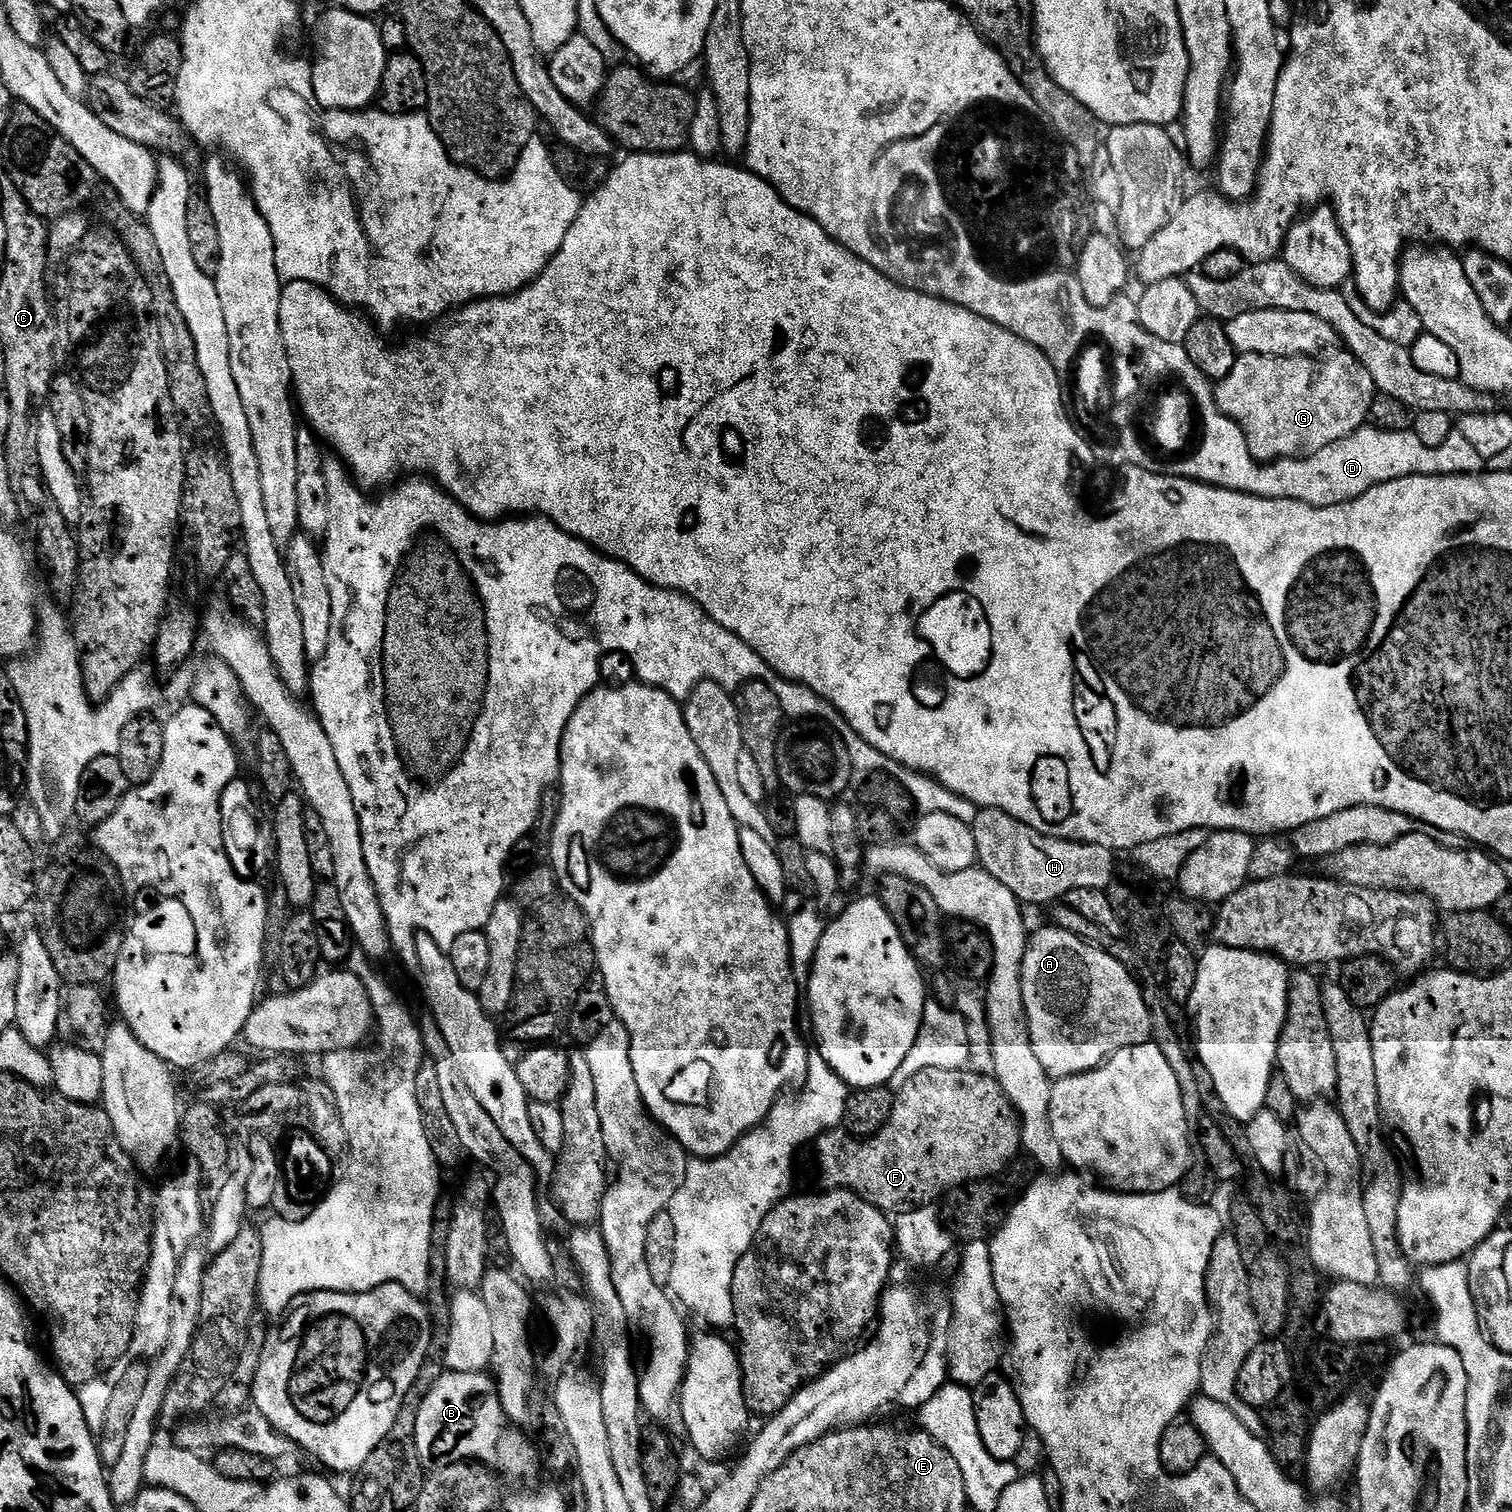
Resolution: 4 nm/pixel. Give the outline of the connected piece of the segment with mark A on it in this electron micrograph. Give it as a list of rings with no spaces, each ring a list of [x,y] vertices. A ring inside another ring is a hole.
[[[1055,926],[1047,927],[1040,928],[1037,932],[1033,931],[1029,935],[1026,954],[1022,958],[1022,978],[1020,981],[1022,982],[1022,1002],[1028,1019],[1028,1033],[1030,1034],[1032,1049],[1038,1058],[1038,1062],[1042,1062],[1042,1070],[1046,1070],[1049,1078],[1057,1081],[1064,1080],[1068,1076],[1076,1076],[1079,1072],[1100,1067],[1103,1061],[1110,1059],[1118,1050],[1149,1043],[1152,1040],[1152,1009],[1149,1001],[1144,1001],[1144,992],[1140,989],[1139,982],[1128,973],[1131,972],[1129,965],[1118,962],[1118,958],[1110,958],[1110,954],[1106,954],[1102,949],[1095,948],[1092,944],[1088,944],[1082,938],[1078,938],[1066,930]],[[1095,1036],[1096,1044],[1087,1044],[1087,1040],[1092,1040]]]

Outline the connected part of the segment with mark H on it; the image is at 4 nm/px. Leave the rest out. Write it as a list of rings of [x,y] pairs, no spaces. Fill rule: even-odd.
[[[997,808],[979,809],[976,817],[972,819],[970,827],[974,834],[979,867],[987,870],[994,878],[998,878],[998,882],[1002,882],[1002,886],[1006,886],[1006,890],[1014,893],[1016,899],[1025,905],[1044,904],[1047,902],[1048,896],[1066,898],[1070,894],[1070,890],[1107,889],[1108,883],[1117,875],[1117,857],[1111,848],[1103,848],[1097,844],[1078,844],[1074,840],[1059,840],[1041,832],[1035,832],[1022,822],[1018,822],[1018,818]]]

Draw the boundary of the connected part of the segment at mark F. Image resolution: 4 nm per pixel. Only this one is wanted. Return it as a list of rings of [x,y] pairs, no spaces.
[[[931,1068],[914,1074],[914,1078],[899,1085],[892,1116],[874,1136],[857,1138],[847,1131],[833,1130],[816,1137],[816,1168],[824,1175],[823,1187],[857,1192],[881,1212],[899,1214],[935,1205],[941,1197],[963,1184],[999,1176],[1016,1155],[1021,1155],[1020,1118],[995,1075],[964,1071],[968,1070]]]

